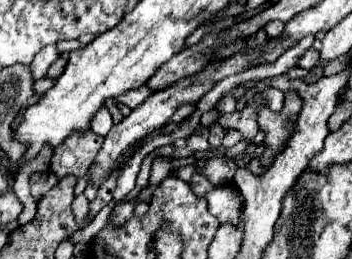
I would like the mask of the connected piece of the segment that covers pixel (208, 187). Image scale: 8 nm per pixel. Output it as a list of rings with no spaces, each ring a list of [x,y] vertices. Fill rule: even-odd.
[[[197,173],[197,175],[191,177],[189,187],[191,187],[191,191],[193,191],[197,197],[205,197],[209,191],[213,191],[215,185],[213,185],[213,183],[203,175],[203,173]]]

